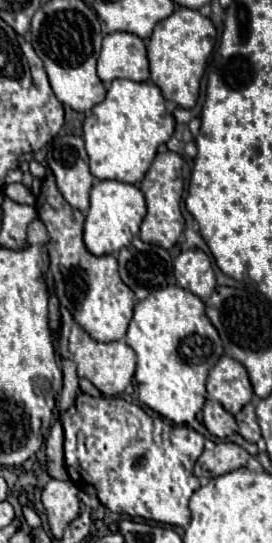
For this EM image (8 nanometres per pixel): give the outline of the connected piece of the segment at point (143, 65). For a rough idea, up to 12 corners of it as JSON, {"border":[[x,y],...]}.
{"border":[[130,32],[104,36],[98,76],[146,82],[144,40]]}

